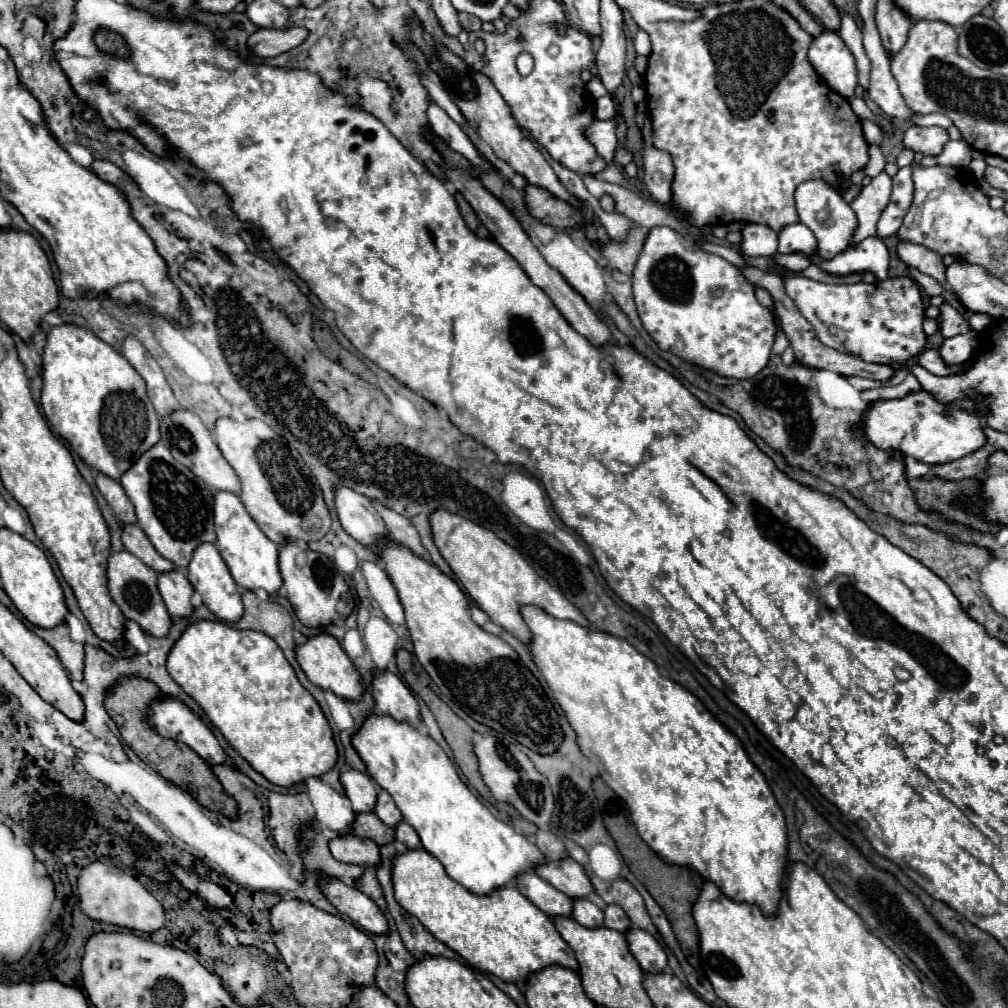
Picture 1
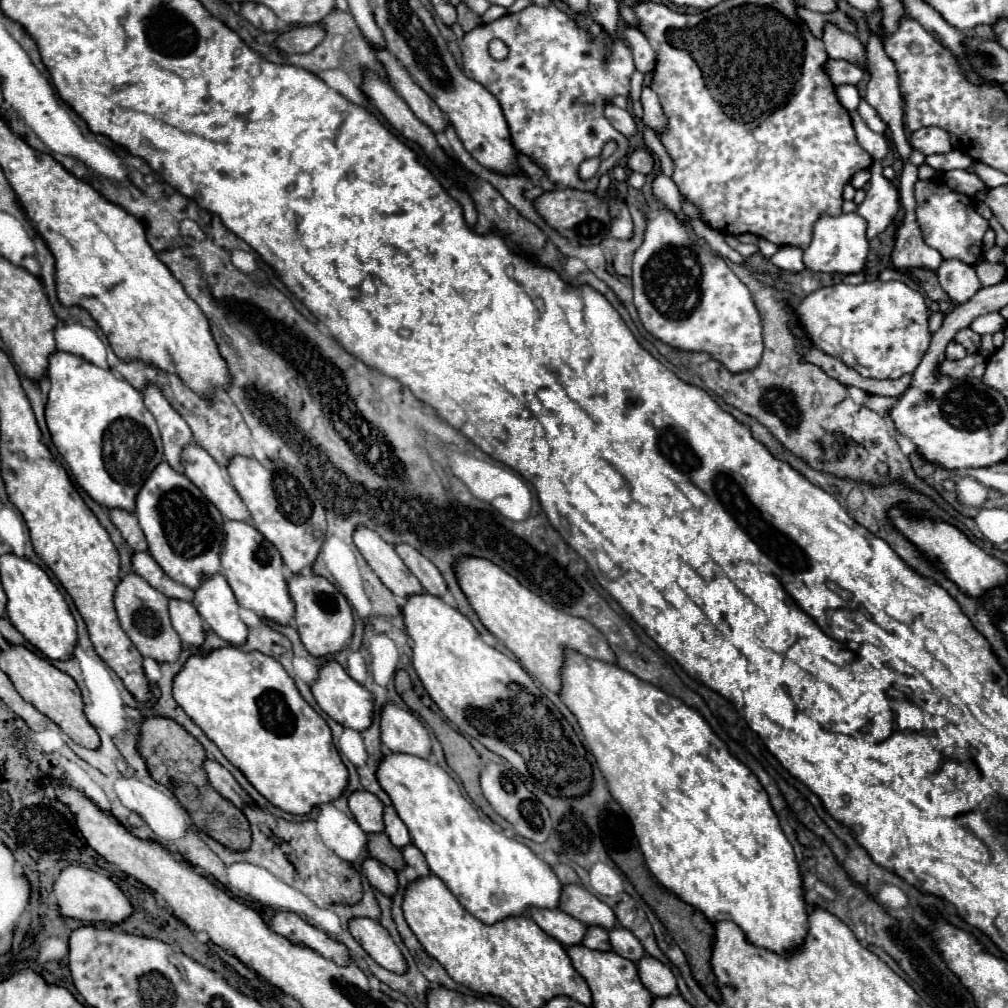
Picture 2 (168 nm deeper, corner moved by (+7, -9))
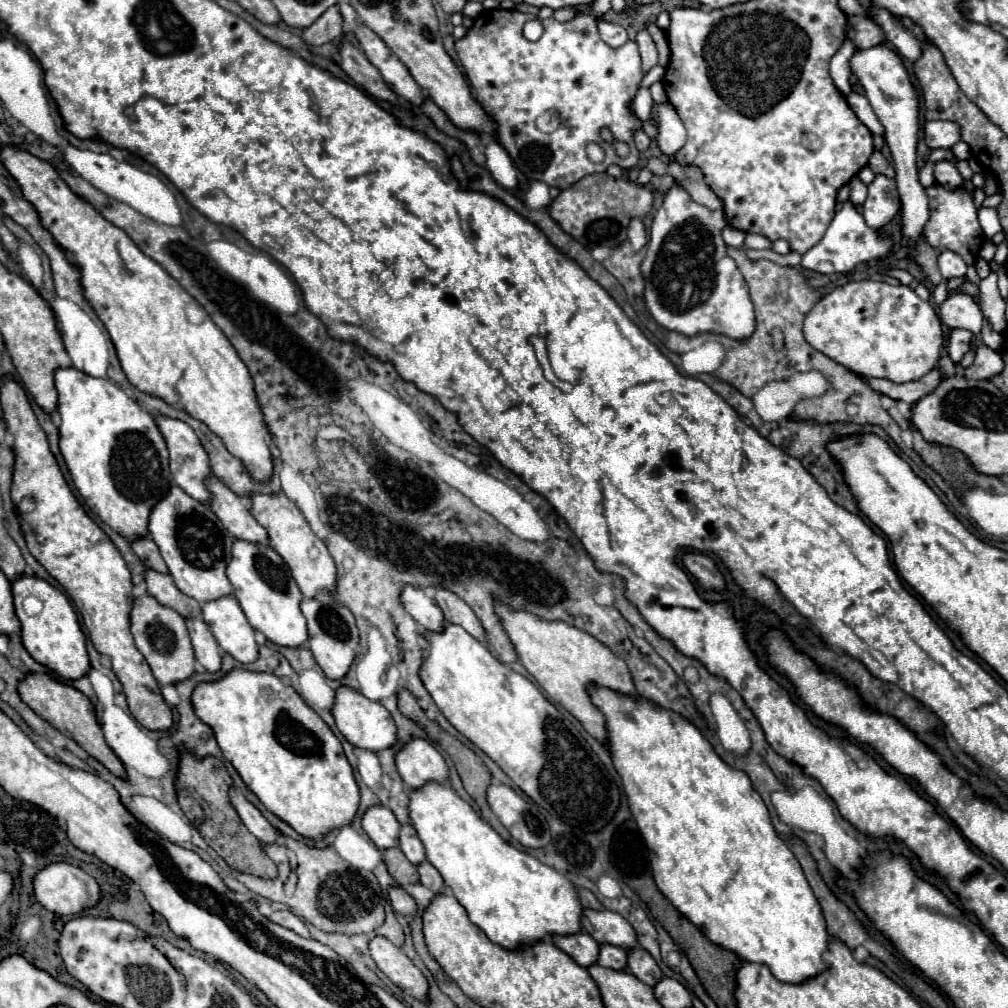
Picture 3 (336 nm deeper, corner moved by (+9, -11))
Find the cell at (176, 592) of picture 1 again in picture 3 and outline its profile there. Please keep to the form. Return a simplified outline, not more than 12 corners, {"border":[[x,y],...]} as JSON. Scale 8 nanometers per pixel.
{"border":[[202,618],[186,620],[196,660],[218,672],[222,650]]}

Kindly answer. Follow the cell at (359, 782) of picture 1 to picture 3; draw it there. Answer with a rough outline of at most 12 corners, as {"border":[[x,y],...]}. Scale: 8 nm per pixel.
{"border":[[372,806],[364,832],[380,848],[396,848],[400,822],[386,806]]}

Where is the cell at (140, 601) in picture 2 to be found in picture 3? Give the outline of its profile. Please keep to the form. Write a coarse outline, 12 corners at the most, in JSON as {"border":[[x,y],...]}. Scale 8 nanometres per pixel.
{"border":[[144,596],[130,620],[160,684],[196,672],[186,620]]}

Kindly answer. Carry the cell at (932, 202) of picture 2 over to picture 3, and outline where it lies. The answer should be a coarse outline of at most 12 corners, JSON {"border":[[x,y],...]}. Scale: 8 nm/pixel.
{"border":[[926,188],[928,244],[974,264],[970,240],[984,240],[972,194]]}

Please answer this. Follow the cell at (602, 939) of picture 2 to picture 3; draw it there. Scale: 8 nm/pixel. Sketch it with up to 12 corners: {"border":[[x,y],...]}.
{"border":[[600,946],[598,964],[628,970],[628,952]]}

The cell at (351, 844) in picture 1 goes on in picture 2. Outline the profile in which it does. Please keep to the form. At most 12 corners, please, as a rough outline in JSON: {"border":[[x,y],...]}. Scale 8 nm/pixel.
{"border":[[374,858],[362,862],[362,872],[374,888],[394,894],[396,872]]}

